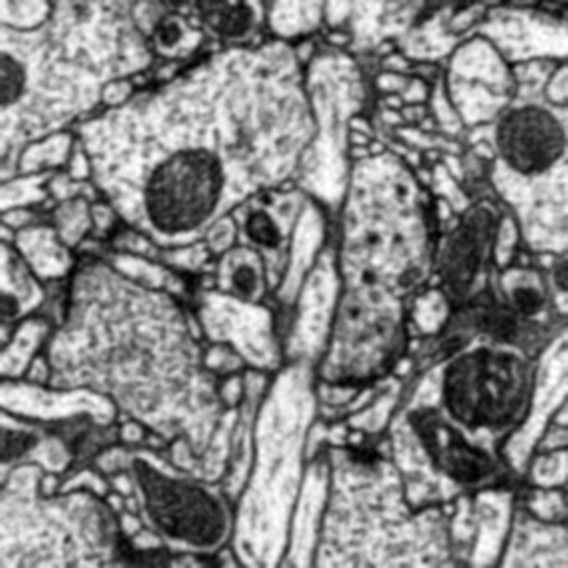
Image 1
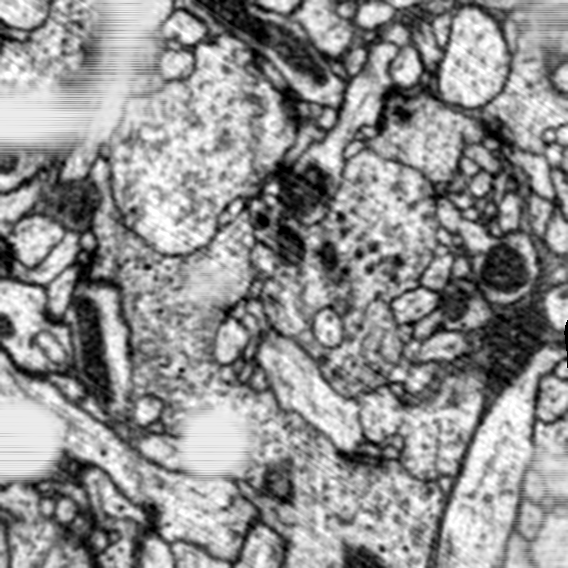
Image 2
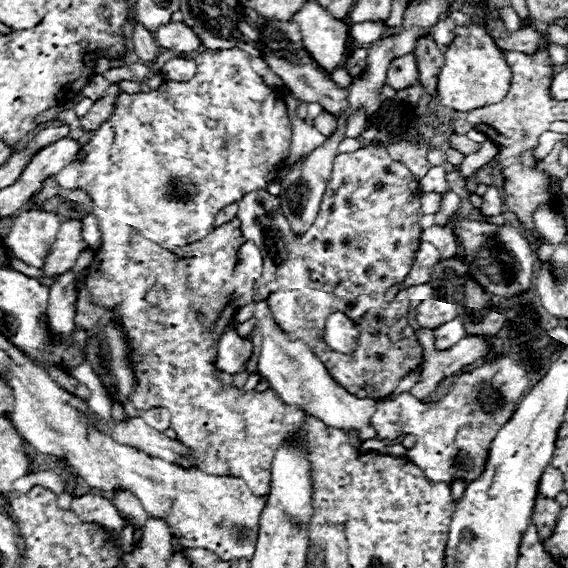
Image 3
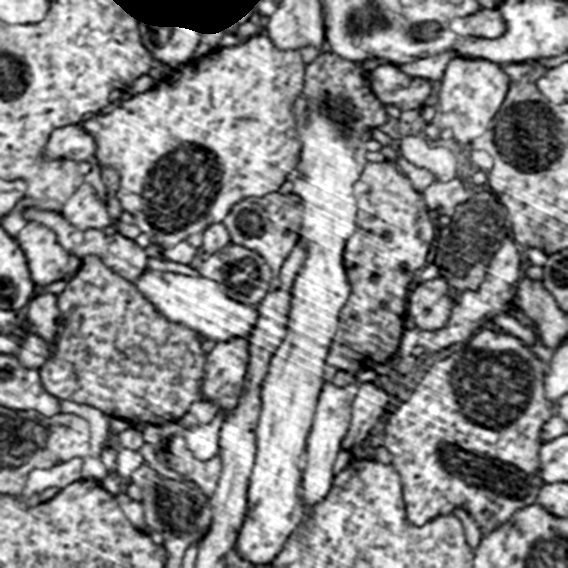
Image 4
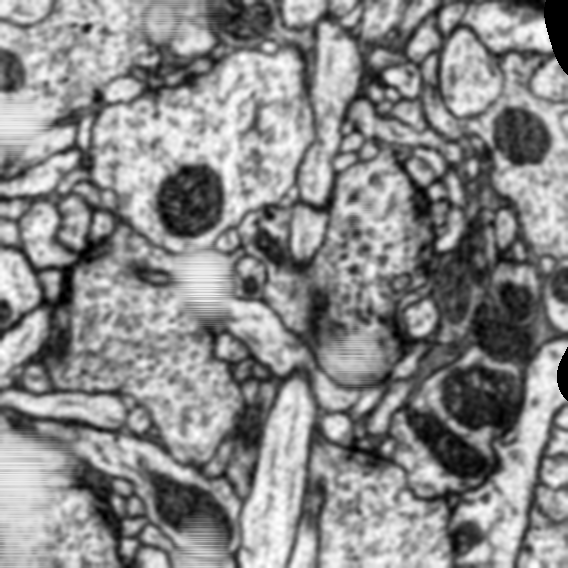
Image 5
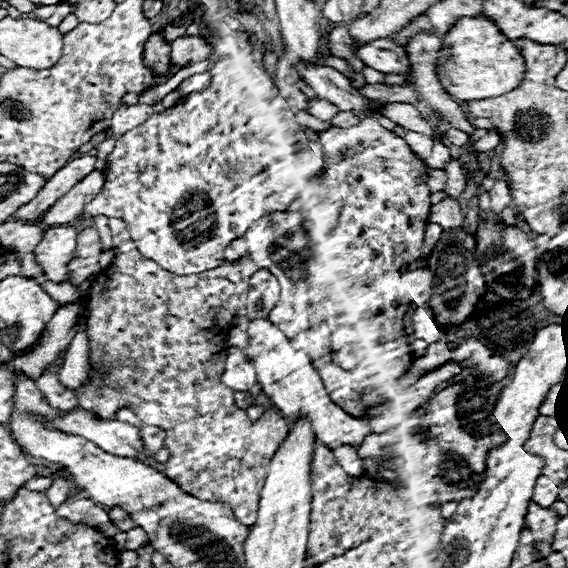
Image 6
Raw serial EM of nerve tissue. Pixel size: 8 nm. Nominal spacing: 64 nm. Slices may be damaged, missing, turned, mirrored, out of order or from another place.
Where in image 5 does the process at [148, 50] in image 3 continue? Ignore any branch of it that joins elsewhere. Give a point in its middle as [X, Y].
[160, 21]

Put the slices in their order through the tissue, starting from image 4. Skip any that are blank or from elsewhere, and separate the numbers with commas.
4, 1, 5, 6, 3, 2

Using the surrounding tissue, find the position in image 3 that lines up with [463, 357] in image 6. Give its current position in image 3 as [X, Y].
[491, 364]

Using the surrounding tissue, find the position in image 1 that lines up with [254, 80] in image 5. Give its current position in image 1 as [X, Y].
[246, 77]

